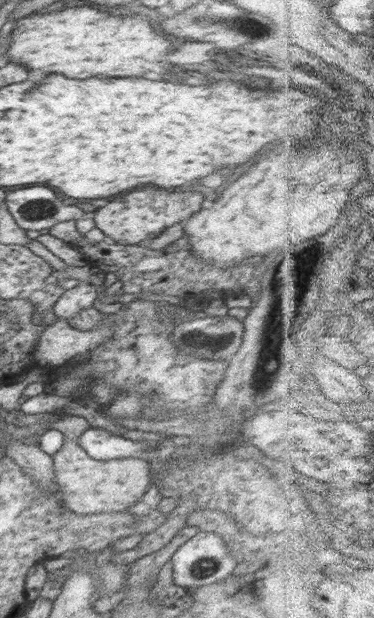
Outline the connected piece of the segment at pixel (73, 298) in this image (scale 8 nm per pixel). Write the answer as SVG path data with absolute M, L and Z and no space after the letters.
M81 282L72 289L66 289L64 294L58 297L52 312L56 318L60 317L70 321L76 315L80 315L82 311L93 307L94 302L98 300L97 296L96 286L90 282Z

